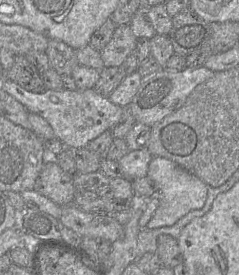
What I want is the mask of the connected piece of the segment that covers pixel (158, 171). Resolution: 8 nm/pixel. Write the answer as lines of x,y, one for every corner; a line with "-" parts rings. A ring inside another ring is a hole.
160,156
153,157
147,176
157,184
159,198
159,206
148,222
147,229
172,226
190,211
201,209
206,202
209,186
172,160

